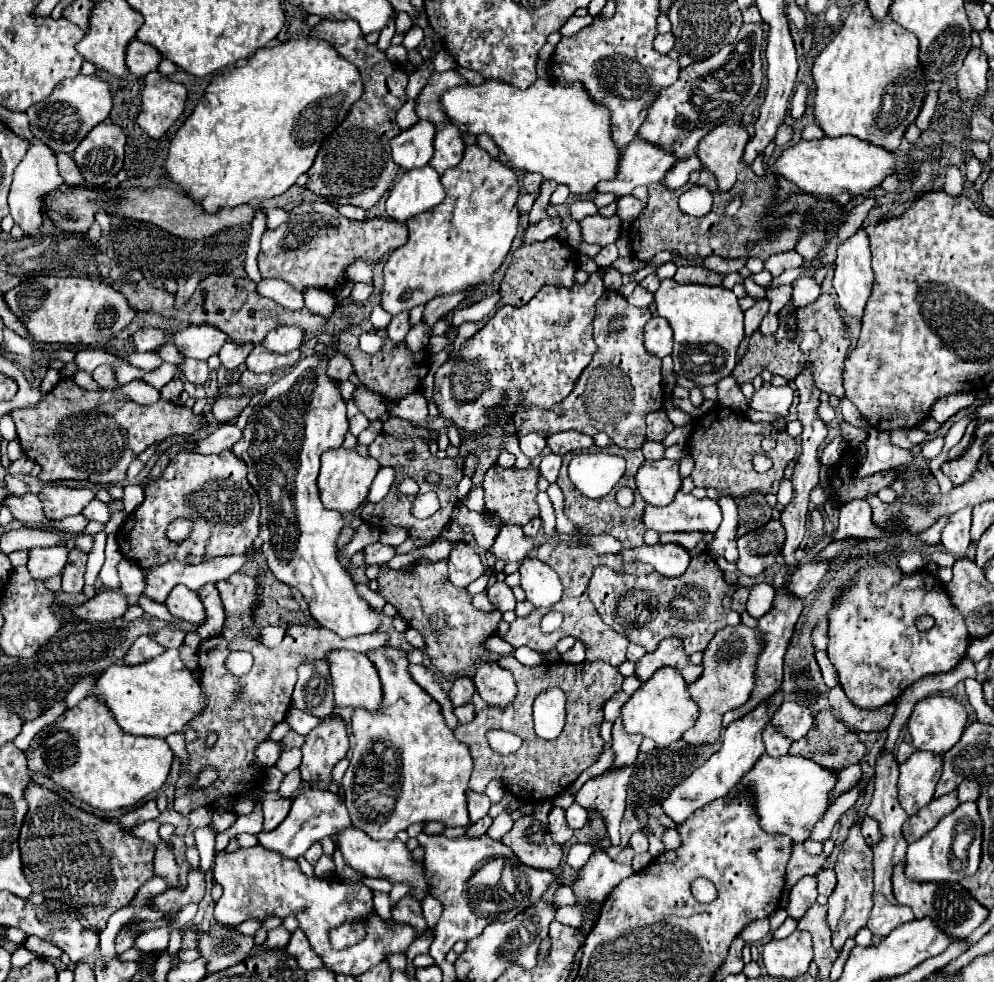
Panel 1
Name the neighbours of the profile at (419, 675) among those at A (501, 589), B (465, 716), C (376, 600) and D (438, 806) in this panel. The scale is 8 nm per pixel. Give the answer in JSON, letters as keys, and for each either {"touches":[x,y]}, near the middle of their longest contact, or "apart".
{"A":"apart","B":{"touches":[455,715]},"C":"apart","D":{"touches":[431,696]}}

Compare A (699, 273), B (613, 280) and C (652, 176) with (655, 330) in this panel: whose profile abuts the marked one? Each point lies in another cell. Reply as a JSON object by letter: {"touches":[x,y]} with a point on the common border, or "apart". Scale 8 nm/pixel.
{"A":"apart","B":"apart","C":"apart"}

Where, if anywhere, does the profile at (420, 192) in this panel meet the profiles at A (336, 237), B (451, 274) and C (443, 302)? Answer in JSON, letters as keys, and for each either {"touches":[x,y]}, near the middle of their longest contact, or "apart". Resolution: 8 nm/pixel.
{"A":{"touches":[396,220]},"B":{"touches":[434,206]},"C":"apart"}

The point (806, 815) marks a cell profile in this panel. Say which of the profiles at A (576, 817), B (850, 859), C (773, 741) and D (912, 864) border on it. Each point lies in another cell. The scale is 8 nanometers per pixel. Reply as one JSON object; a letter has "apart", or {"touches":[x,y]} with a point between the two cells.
{"A":"apart","B":"apart","C":{"touches":[774,756]},"D":"apart"}

